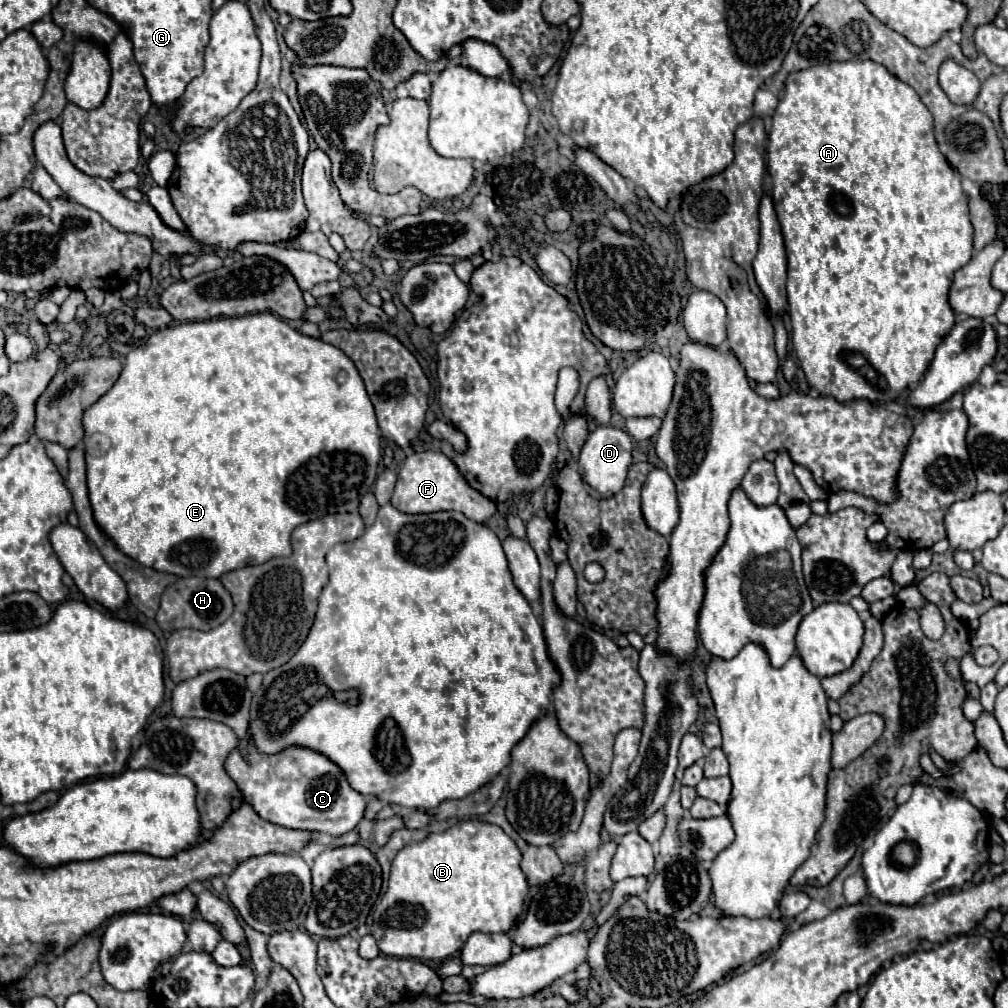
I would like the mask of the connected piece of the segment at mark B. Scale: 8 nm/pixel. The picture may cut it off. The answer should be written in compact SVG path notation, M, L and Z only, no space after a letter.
M481 820L457 822L447 832L431 834L423 842L407 844L397 852L387 892L375 912L373 936L387 956L447 960L459 954L473 932L509 932L523 910L527 892L529 884L521 872L521 852L499 826Z

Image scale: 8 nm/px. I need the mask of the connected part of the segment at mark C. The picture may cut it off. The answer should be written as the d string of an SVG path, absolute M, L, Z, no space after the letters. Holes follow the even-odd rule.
M249 734L247 760L243 760L241 754L237 756L237 752L233 752L227 756L223 766L241 790L243 800L271 824L341 836L353 830L365 814L365 796L351 788L347 776L343 770L339 770L339 766L335 766L335 762L315 750L307 750L303 746L287 746L275 754L263 754ZM277 762L283 762L283 776L275 772Z

